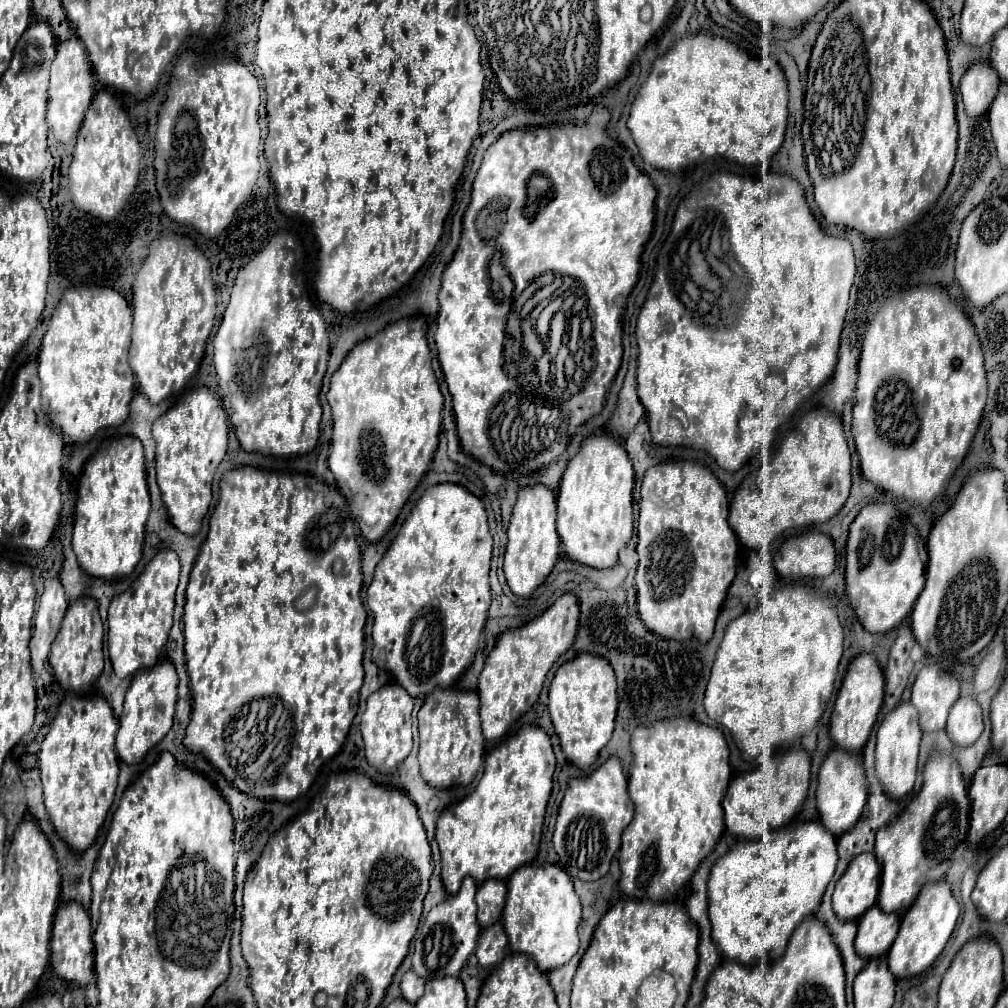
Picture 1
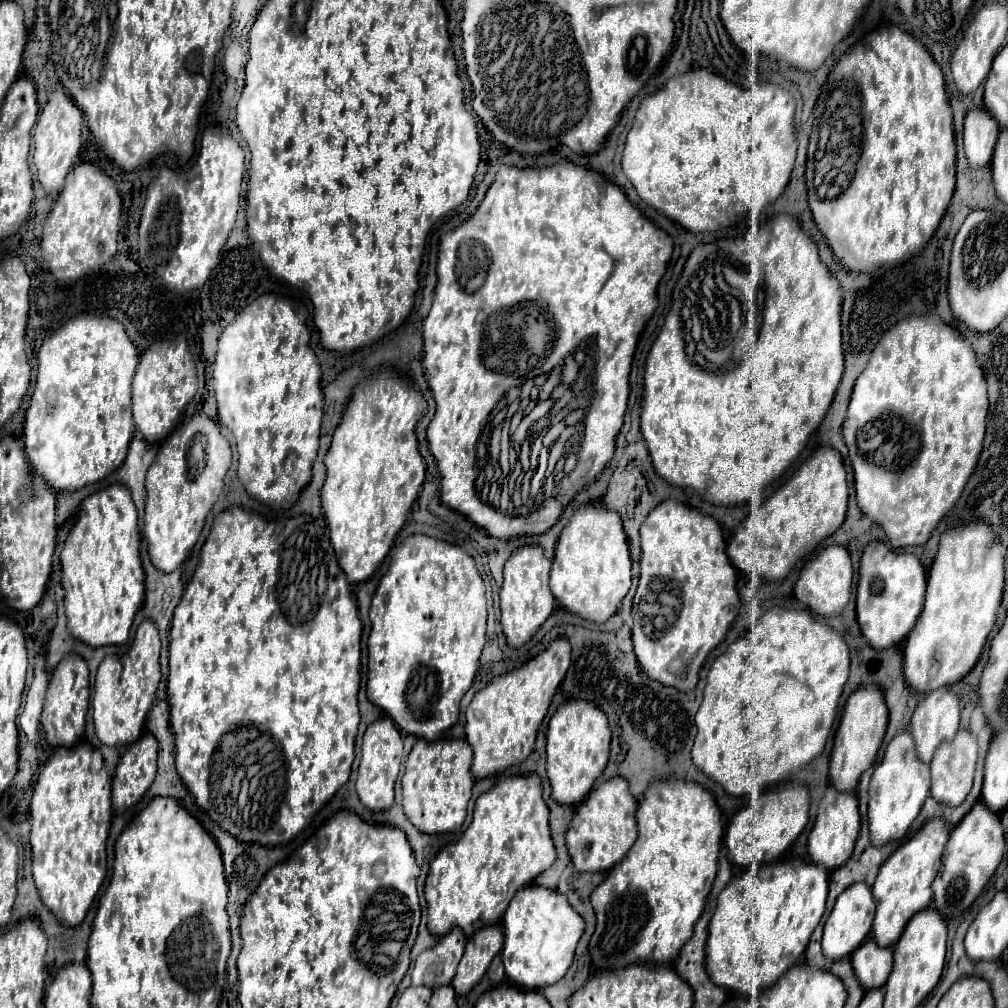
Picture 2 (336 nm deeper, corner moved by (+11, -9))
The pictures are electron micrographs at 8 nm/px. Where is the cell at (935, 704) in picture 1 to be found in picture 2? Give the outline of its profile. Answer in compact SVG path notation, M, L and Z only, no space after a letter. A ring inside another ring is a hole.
M947 687L935 689L917 703L911 717L911 733L915 739L917 757L929 763L941 741L953 739L959 729L959 697Z

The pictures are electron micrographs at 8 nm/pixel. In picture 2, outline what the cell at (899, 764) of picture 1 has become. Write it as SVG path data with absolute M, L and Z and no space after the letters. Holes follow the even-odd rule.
M897 733L887 745L881 763L875 767L869 785L869 831L873 845L885 845L887 841L899 839L907 833L929 793L929 779L929 765L917 759L911 733Z

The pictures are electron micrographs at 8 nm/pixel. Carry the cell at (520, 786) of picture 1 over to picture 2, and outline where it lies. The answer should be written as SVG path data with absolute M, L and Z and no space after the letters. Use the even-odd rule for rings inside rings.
M537 773L501 777L491 791L475 801L473 821L463 837L441 849L429 865L425 881L429 931L441 937L449 927L461 927L465 935L471 935L483 925L501 923L513 895L553 861L555 847L541 777Z

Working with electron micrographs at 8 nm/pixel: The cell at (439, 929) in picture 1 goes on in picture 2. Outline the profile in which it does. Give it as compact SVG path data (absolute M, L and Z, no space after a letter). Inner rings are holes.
M457 927L439 937L435 947L425 949L417 961L415 969L411 973L413 985L423 985L437 989L441 985L449 985L453 981L455 969L463 957L463 947L465 947L465 933Z

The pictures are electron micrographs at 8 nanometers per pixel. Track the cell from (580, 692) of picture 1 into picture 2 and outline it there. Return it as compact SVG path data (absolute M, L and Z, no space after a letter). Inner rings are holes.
M577 699L565 701L551 717L547 729L547 775L551 781L551 797L561 805L581 803L607 765L609 745L611 729L605 713L593 707L593 703Z

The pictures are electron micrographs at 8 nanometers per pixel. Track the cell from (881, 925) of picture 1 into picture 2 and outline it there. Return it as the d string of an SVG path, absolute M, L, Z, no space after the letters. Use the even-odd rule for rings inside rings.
M871 937L857 947L851 955L853 971L865 989L879 989L889 977L889 967L893 967L893 951L889 947L879 947Z

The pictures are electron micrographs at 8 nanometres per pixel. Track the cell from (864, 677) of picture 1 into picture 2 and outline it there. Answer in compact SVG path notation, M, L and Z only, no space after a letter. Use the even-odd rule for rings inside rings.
M871 683L861 685L847 699L835 739L833 739L829 779L831 779L831 785L837 787L837 791L855 791L861 773L873 765L885 731L887 731L887 705L883 699L883 691Z

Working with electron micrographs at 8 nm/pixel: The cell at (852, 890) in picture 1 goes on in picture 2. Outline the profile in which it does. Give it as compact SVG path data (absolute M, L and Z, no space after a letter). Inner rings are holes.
M855 883L853 887L849 887L849 891L843 891L837 897L835 907L833 907L833 911L827 917L825 927L823 927L823 951L825 951L825 957L827 959L849 957L867 939L867 935L871 931L873 915L875 915L875 901L873 901L869 885Z

